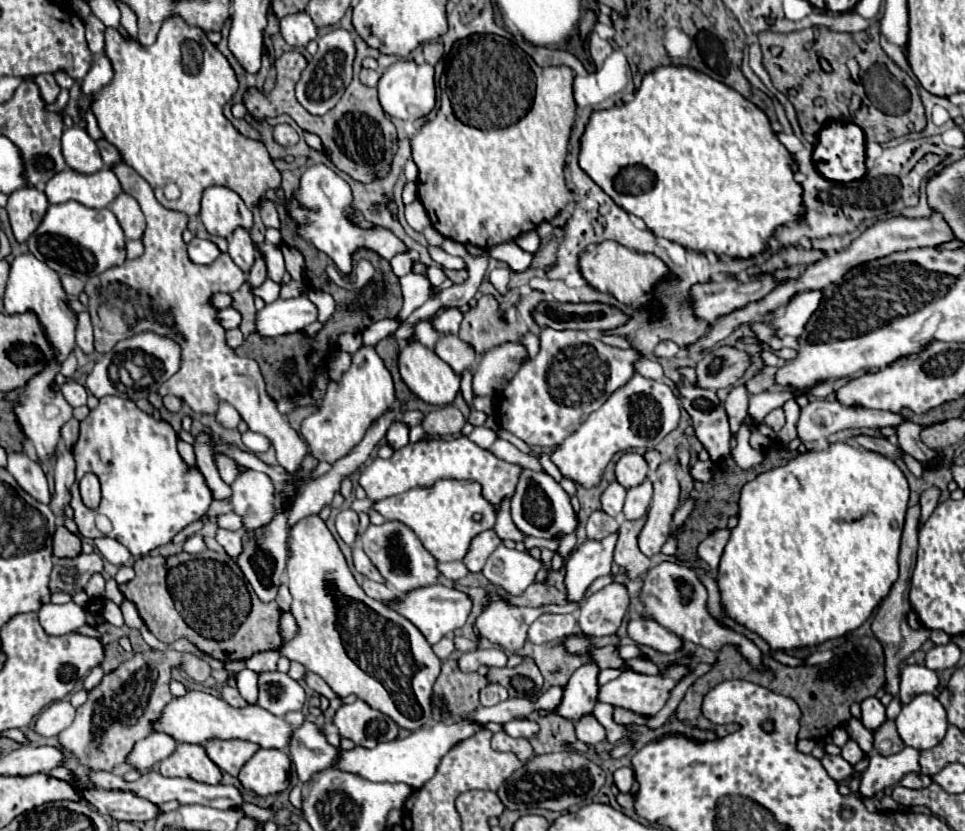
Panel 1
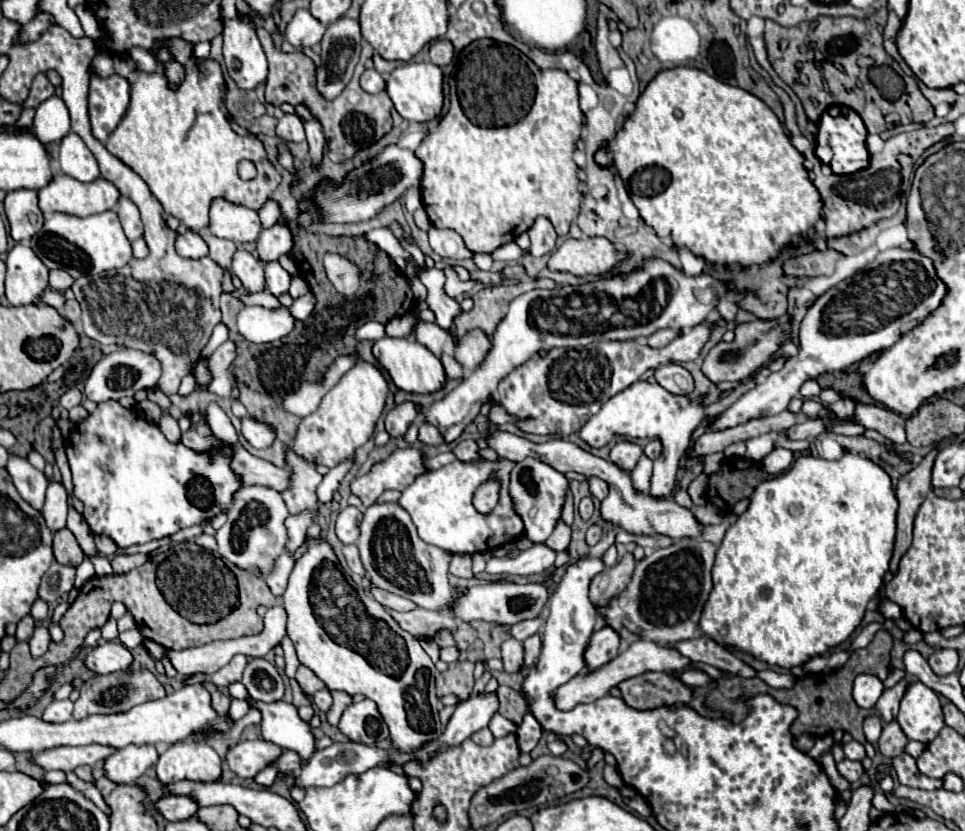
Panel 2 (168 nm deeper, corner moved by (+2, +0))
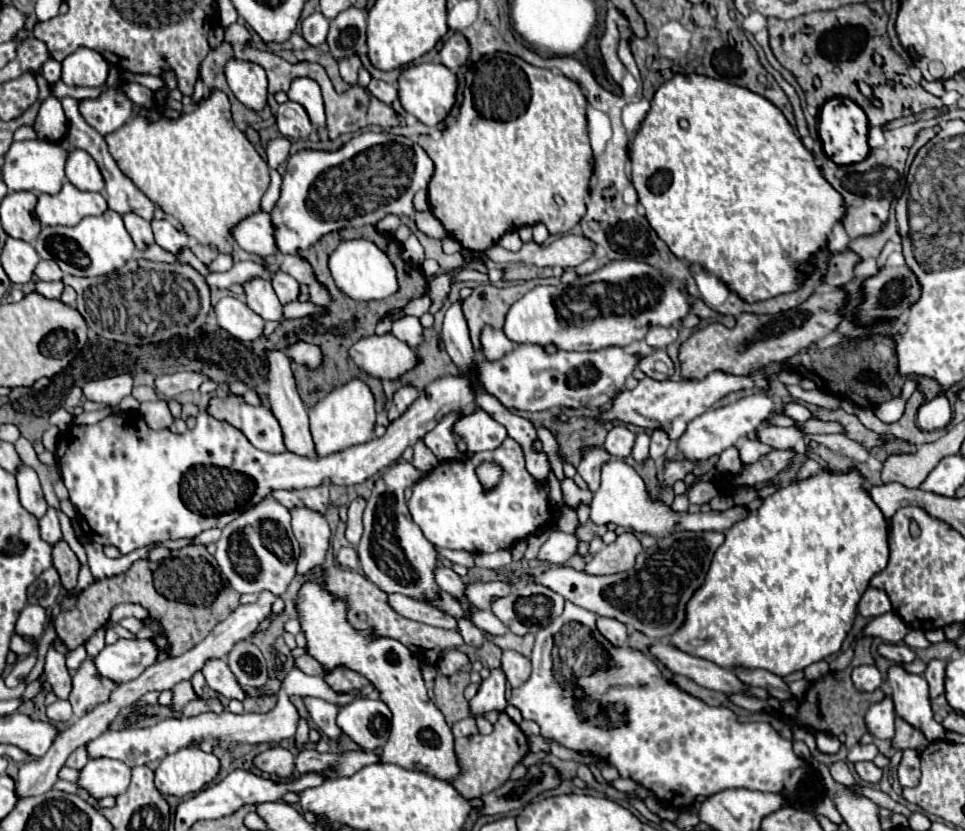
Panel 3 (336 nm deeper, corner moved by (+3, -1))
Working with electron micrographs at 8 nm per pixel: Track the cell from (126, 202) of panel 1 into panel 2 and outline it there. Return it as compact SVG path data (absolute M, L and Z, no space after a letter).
M121 197L119 203L117 203L117 215L121 219L123 231L125 231L125 235L127 235L129 241L135 241L135 239L143 237L143 223L141 223L139 211L137 211L137 207L135 207L133 201Z

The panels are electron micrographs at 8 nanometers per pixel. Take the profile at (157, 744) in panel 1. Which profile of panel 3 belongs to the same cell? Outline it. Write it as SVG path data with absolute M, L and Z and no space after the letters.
M88 760L88 764L80 770L78 786L86 788L96 800L100 800L102 796L118 796L120 792L126 792L130 776L132 768L120 760Z

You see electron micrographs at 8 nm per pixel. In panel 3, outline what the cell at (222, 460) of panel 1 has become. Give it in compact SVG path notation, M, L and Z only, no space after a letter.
M322 482L320 486L314 488L302 488L302 490L274 490L272 496L284 504L286 508L294 508L294 506L308 506L316 512L326 510L328 506L328 484Z

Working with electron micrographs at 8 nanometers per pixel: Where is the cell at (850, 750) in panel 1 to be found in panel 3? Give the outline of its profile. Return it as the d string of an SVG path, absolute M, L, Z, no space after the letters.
M856 744L848 750L848 762L858 762L858 760L874 760L878 754L878 748L874 744Z

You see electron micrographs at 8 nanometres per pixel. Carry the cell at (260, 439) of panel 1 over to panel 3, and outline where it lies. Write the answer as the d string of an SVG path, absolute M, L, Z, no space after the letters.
M228 394L224 400L214 398L208 406L208 412L214 418L226 420L238 428L252 446L264 452L286 452L280 436L280 424L276 424L276 418L266 404L250 406L244 404L240 396Z

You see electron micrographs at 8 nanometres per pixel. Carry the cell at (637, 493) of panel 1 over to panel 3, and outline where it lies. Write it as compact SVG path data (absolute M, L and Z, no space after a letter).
M638 434L634 450L632 450L632 458L640 464L646 464L648 460L648 444L650 444L650 436L648 434Z

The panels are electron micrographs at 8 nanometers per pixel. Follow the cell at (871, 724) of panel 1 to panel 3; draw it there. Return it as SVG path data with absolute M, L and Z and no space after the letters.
M858 666L852 670L852 682L860 692L874 692L882 686L882 674L876 666Z

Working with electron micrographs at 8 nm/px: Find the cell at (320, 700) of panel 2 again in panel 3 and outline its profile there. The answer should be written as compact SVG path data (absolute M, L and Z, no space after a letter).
M304 698L304 704L320 732L324 732L328 738L338 738L340 728L336 726L336 714L338 706L322 700L322 698Z

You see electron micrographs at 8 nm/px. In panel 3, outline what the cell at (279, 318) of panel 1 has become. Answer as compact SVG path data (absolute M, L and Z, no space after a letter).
M232 296L222 298L214 310L218 316L218 324L242 342L252 342L264 332L266 320Z

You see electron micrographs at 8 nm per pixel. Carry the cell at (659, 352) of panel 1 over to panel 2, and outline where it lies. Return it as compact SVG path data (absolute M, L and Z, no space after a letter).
M659 329L659 331L655 331L655 333L647 339L647 345L649 345L649 347L665 347L665 345L671 343L675 337L677 337L677 333L675 333L673 329Z

